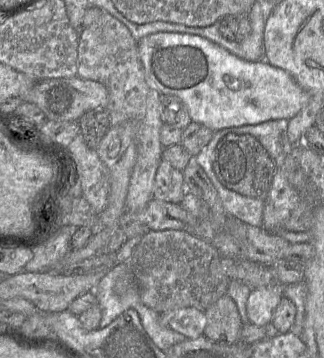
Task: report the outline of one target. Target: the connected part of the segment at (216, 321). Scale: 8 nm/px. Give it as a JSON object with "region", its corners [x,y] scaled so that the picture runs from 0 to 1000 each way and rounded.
{"region":[[[701,821],[679,830],[633,869],[639,888],[627,939],[660,955],[741,955],[750,913],[731,852]]]}

